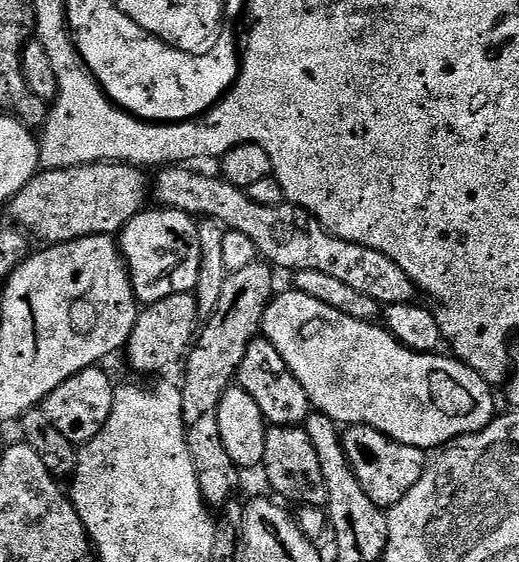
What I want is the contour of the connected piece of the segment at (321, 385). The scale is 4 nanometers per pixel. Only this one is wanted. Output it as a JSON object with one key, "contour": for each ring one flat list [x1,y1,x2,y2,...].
{"contour":[[296,289,278,293,264,312,262,335,287,362,293,377,303,386,312,409,341,426,368,427,387,437,426,450,444,449,463,436,481,432,498,415,494,389,475,370,452,355,416,352,403,346,382,325,340,314,331,306]]}

